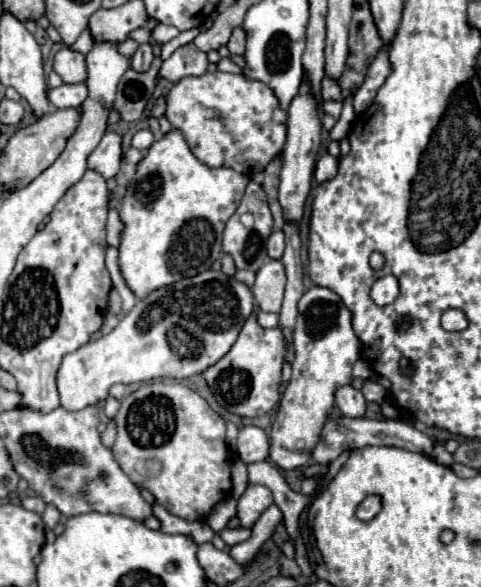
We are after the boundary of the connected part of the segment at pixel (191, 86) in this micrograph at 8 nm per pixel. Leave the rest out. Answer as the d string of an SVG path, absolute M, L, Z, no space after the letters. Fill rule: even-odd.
M204 73L198 77L184 77L180 79L166 95L166 119L172 123L174 129L180 129L188 141L190 151L208 167L242 167L244 173L258 173L262 171L282 149L286 143L286 121L288 113L280 109L276 95L268 85L260 81L250 81L244 75L234 73Z

